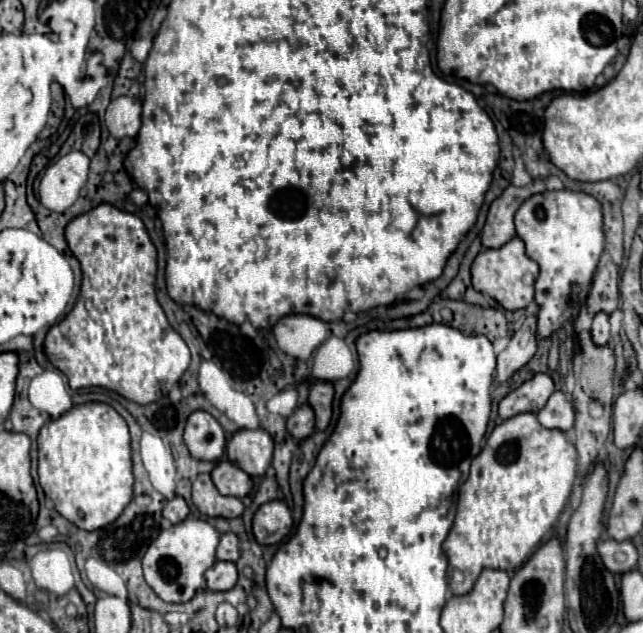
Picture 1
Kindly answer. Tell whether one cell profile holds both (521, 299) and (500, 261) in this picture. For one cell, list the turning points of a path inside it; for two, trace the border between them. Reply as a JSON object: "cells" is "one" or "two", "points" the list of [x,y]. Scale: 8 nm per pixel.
{"cells":"one","points":[[506,285]]}

